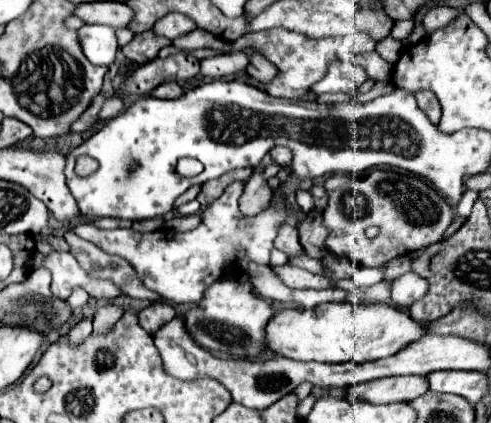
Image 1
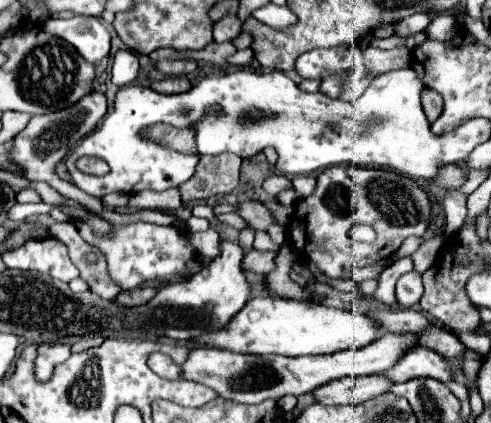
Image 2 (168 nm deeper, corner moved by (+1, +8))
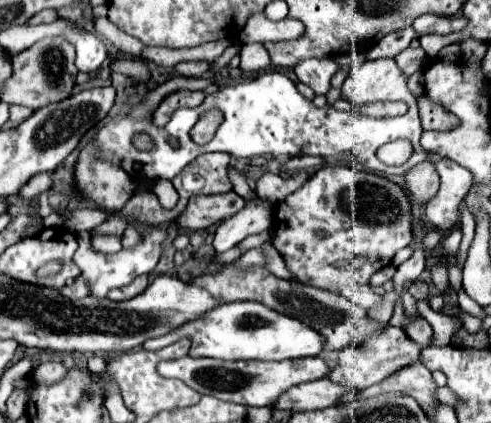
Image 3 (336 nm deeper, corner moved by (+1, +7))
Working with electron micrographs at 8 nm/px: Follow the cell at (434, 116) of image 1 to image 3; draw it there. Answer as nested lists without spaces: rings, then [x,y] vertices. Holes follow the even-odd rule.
[[[425,95],[419,97],[419,115],[423,131],[445,131],[455,129],[455,125],[459,125],[459,119],[455,115],[451,115],[441,105],[429,101]]]

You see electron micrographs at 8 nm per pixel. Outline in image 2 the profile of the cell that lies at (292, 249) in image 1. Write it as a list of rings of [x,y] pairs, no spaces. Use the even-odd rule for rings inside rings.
[[[239,202],[239,216],[259,232],[269,232],[269,228],[277,224],[275,214],[261,202]]]

